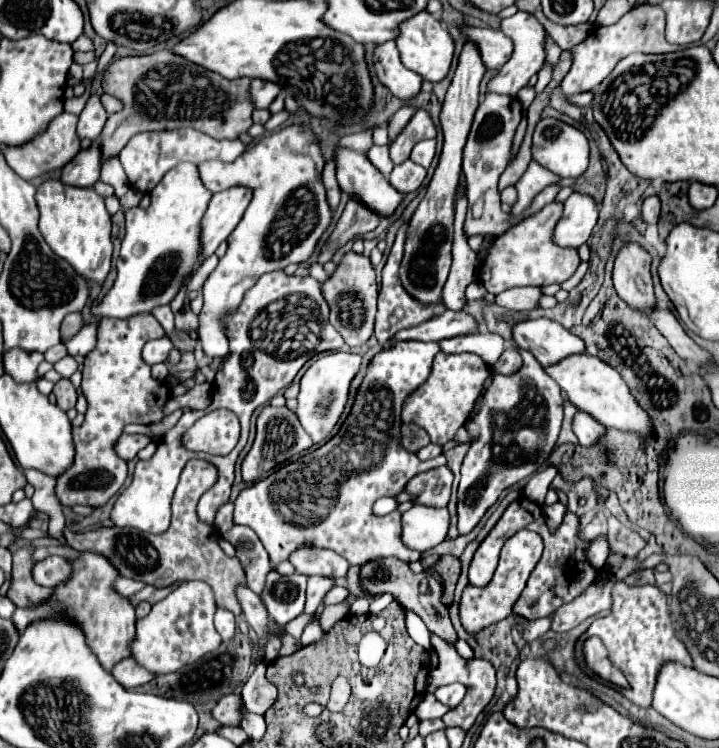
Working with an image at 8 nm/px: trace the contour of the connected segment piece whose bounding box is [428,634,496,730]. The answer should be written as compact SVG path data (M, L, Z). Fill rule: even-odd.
M430 634L430 642L432 642L432 646L436 648L440 662L438 662L438 666L430 672L428 692L434 692L434 688L444 686L444 684L452 684L452 682L464 684L464 686L466 686L466 696L464 696L464 700L462 700L456 708L452 708L450 712L446 712L446 714L442 716L442 720L444 720L446 728L448 728L448 726L460 726L462 730L468 730L468 728L474 724L476 716L484 710L484 706L486 706L486 704L492 700L492 696L494 696L496 670L494 670L494 666L492 666L488 660L482 658L470 658L470 660L466 660L466 658L462 658L462 656L456 652L454 644L442 640L442 638L436 636L436 634Z

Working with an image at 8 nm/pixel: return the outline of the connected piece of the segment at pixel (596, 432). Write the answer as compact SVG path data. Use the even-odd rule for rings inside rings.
M578 412L578 416L574 418L574 434L578 436L582 446L598 444L598 440L604 436L604 432L606 432L606 428L602 428L602 424L598 424L586 412Z

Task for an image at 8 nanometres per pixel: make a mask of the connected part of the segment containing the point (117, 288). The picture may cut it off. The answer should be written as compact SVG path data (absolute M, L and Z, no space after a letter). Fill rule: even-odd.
M186 162L172 168L160 180L160 184L152 190L152 202L146 210L124 210L126 234L118 258L118 278L102 302L92 307L92 314L99 318L124 320L170 304L190 274L198 270L202 260L200 220L210 204L210 198L212 192L200 180L198 166Z

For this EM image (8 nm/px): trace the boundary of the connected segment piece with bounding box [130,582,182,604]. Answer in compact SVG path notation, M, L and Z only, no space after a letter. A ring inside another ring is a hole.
M174 582L174 584L170 584L170 586L166 586L166 588L154 588L154 586L146 586L142 592L138 592L138 596L130 596L136 604L140 604L142 600L148 600L150 604L156 604L158 600L162 600L162 598L166 598L172 590L176 590L178 586L180 586L182 582Z

